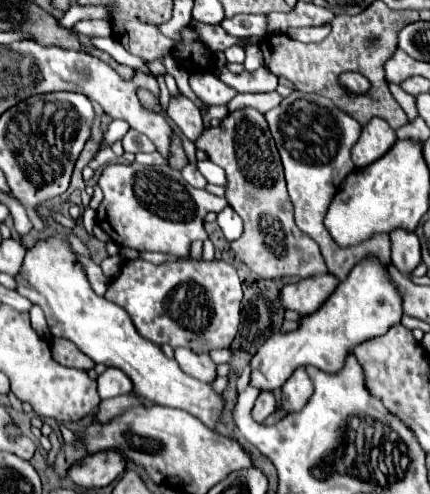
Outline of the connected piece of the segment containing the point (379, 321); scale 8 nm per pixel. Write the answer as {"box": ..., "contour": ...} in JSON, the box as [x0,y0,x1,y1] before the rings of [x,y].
{"box":[250,260,400,392],"contour":[[[362,260],[350,270],[348,278],[328,296],[328,300],[314,314],[302,320],[298,330],[274,334],[258,348],[250,360],[250,386],[262,392],[274,392],[282,388],[298,366],[306,364],[322,368],[324,372],[338,372],[348,350],[370,338],[382,336],[390,326],[400,324],[400,318],[400,296],[390,284],[386,268],[378,260]]]}

